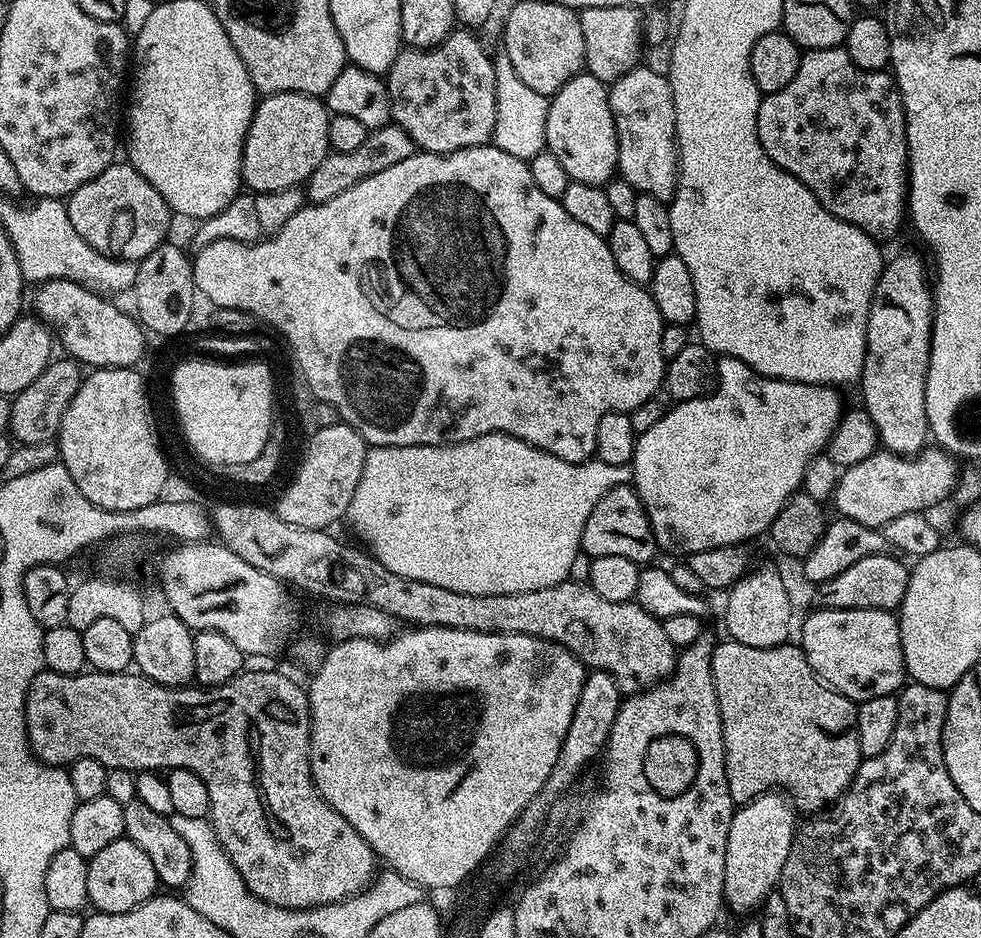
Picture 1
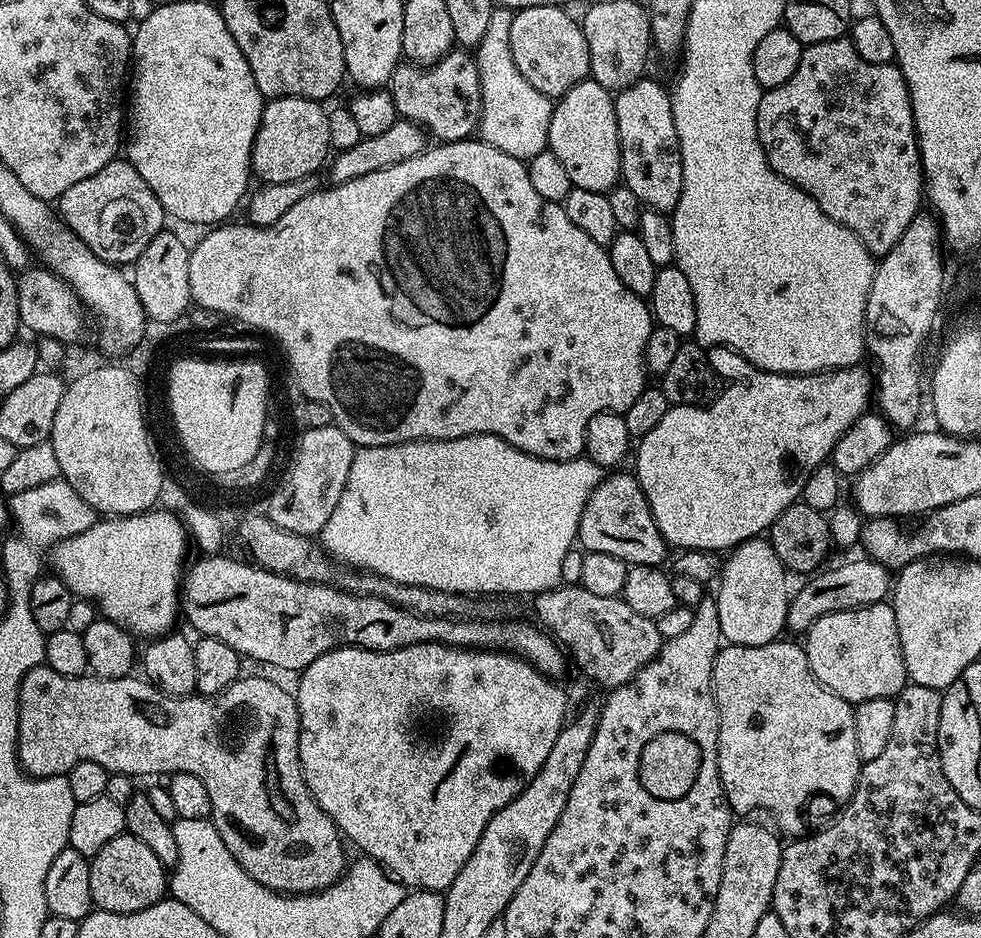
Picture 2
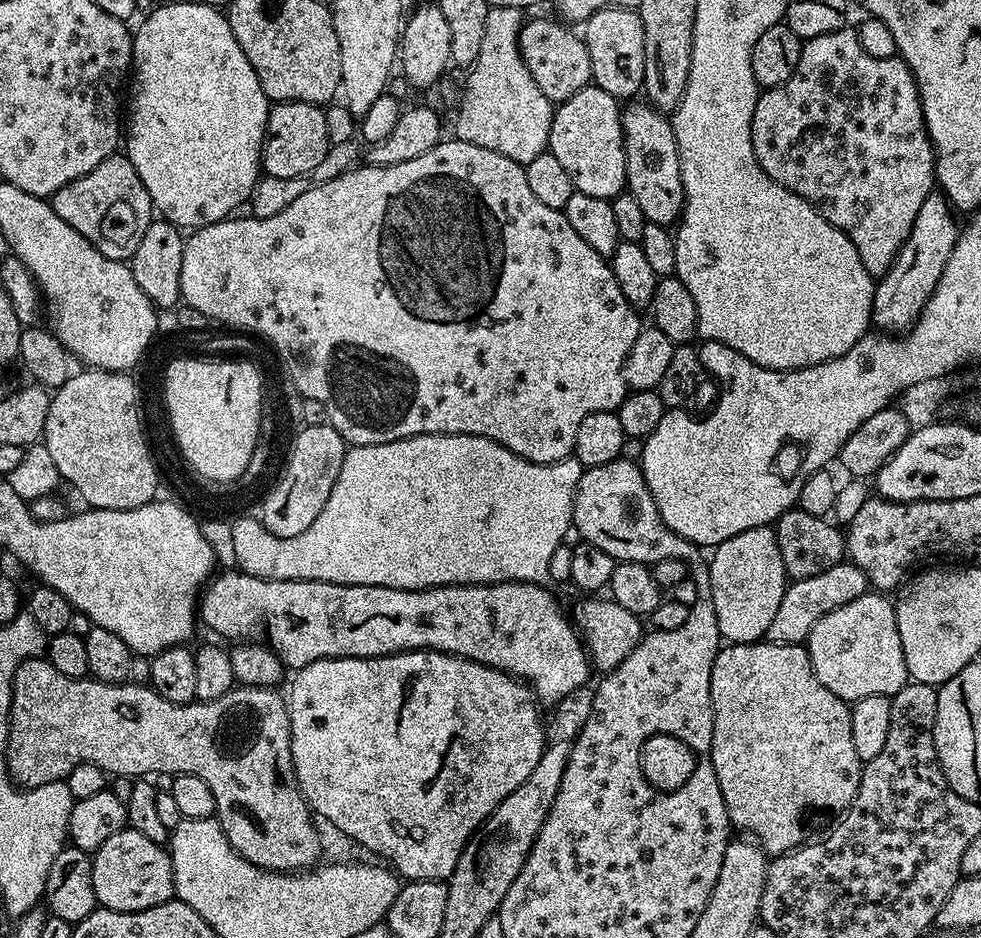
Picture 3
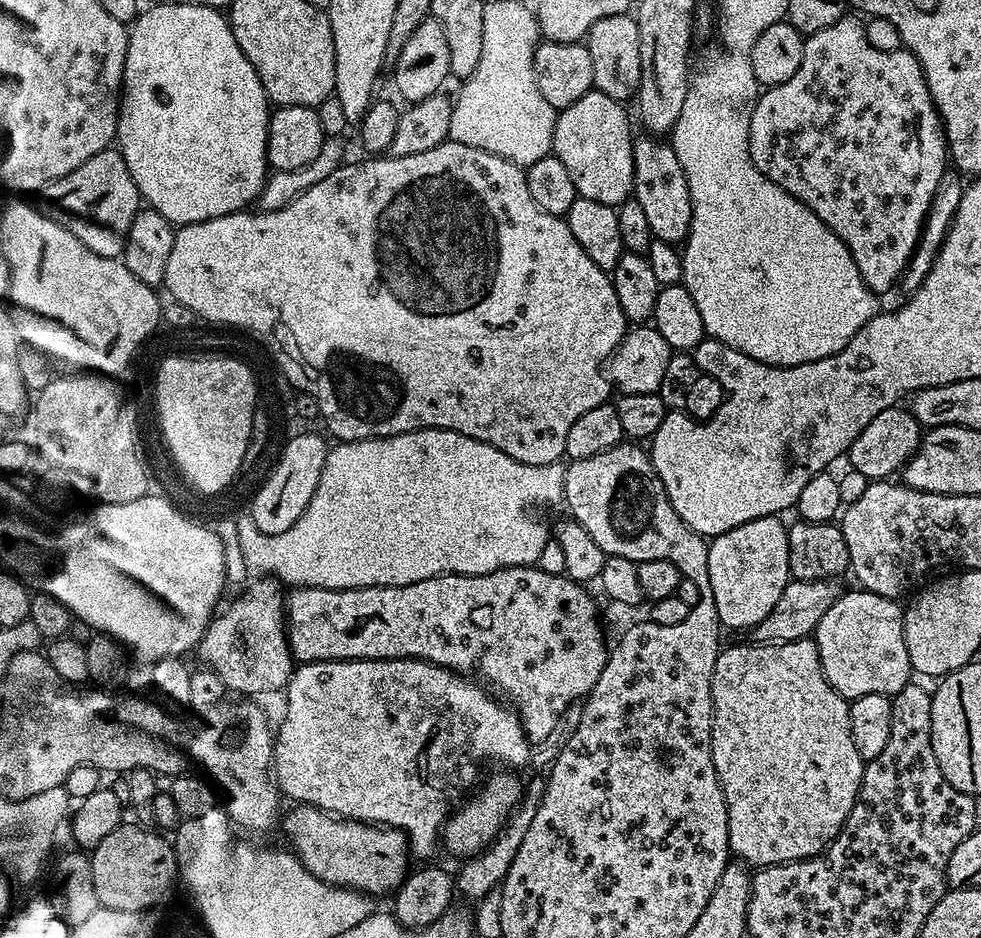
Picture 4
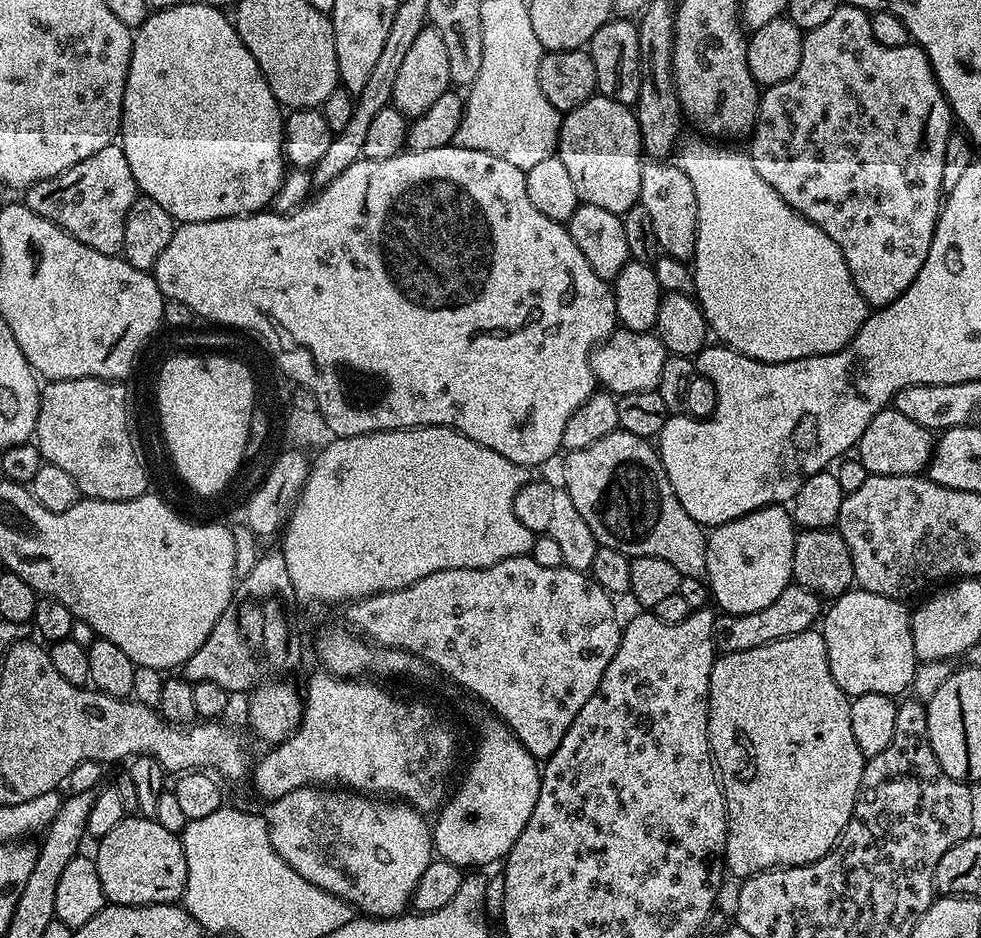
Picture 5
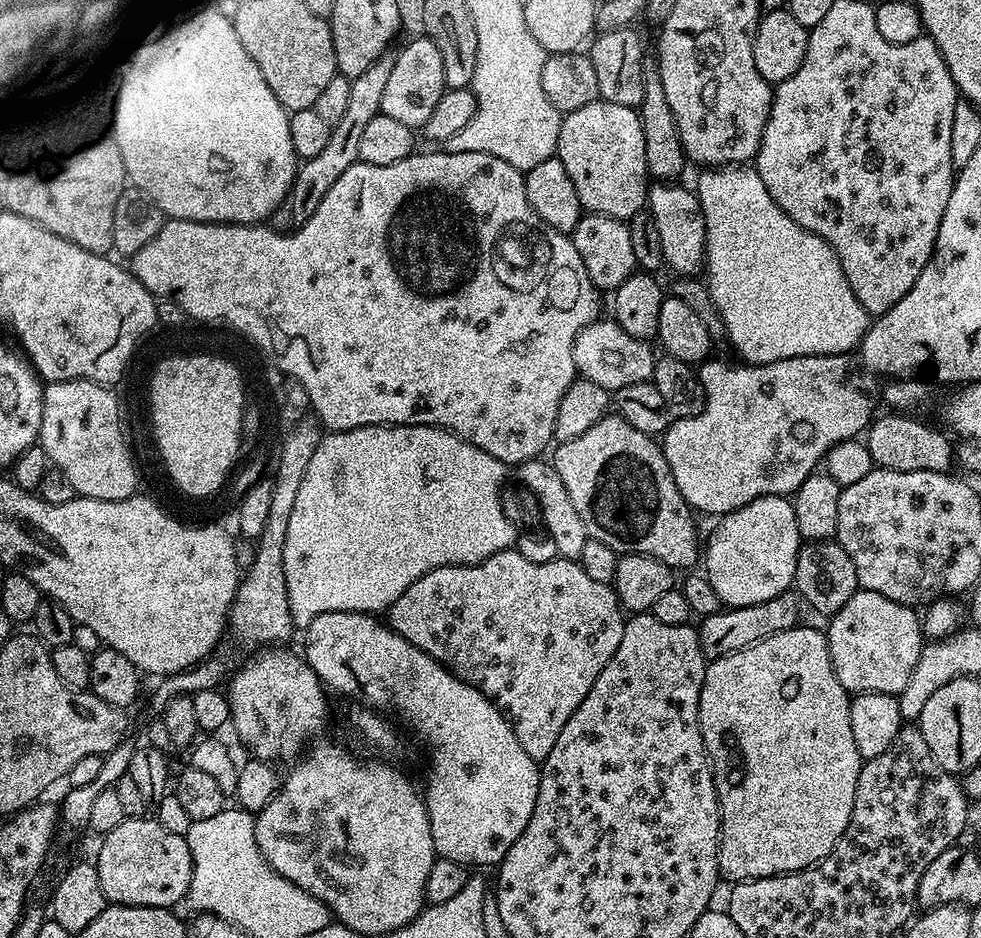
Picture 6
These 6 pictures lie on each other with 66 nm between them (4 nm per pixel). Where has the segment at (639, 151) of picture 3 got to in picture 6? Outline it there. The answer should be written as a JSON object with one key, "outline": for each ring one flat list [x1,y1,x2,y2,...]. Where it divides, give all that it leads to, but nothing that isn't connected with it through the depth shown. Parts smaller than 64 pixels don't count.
{"outline":[[656,182,648,189,647,211,652,213,654,226,661,236,663,260,667,269,679,276,697,275,704,266,706,218,702,214,700,200,691,187,683,188,680,182]]}

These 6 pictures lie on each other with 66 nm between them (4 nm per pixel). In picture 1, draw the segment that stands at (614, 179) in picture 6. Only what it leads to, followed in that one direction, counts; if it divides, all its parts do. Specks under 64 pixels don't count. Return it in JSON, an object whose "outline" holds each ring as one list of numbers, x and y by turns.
{"outline":[[587,70,570,78,562,90,550,97,546,114,546,148,558,162,562,162,569,181,603,186,617,175,618,142,608,88]]}

